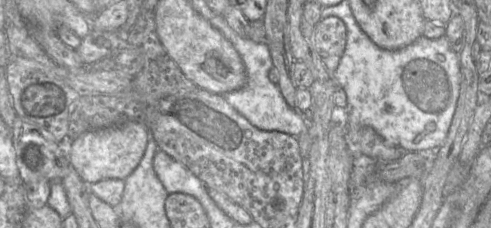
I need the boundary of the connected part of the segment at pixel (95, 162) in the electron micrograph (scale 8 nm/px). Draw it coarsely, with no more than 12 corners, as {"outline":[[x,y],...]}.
{"outline":[[128,121],[69,141],[85,183],[125,179],[140,163],[149,130]]}

